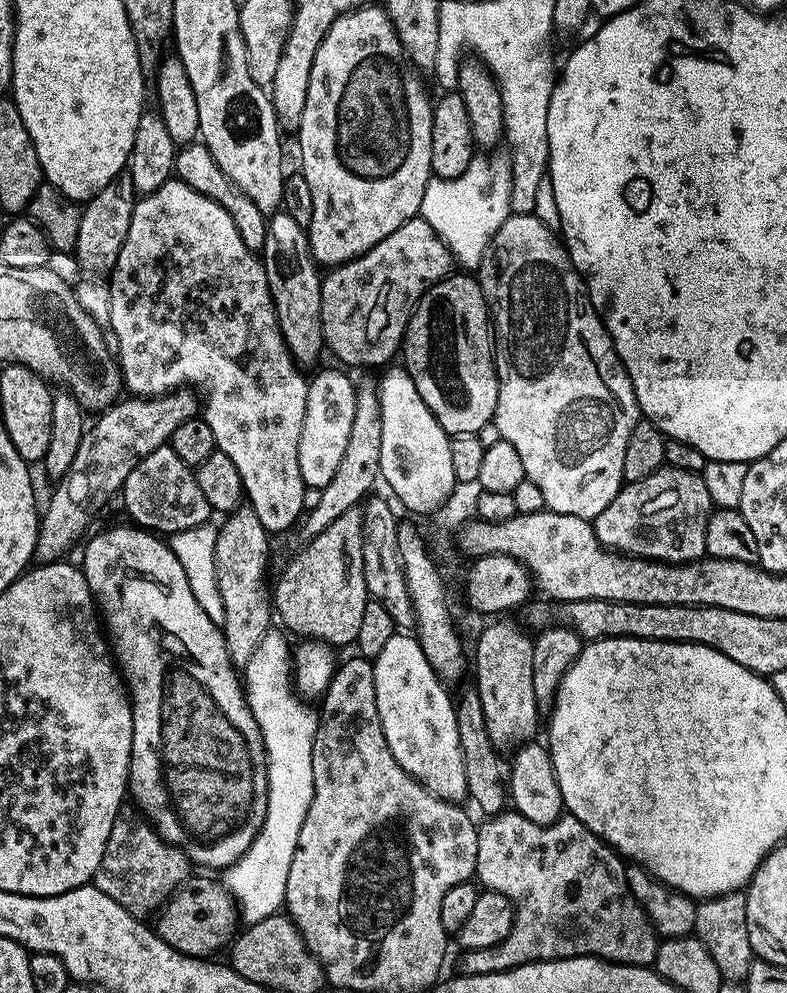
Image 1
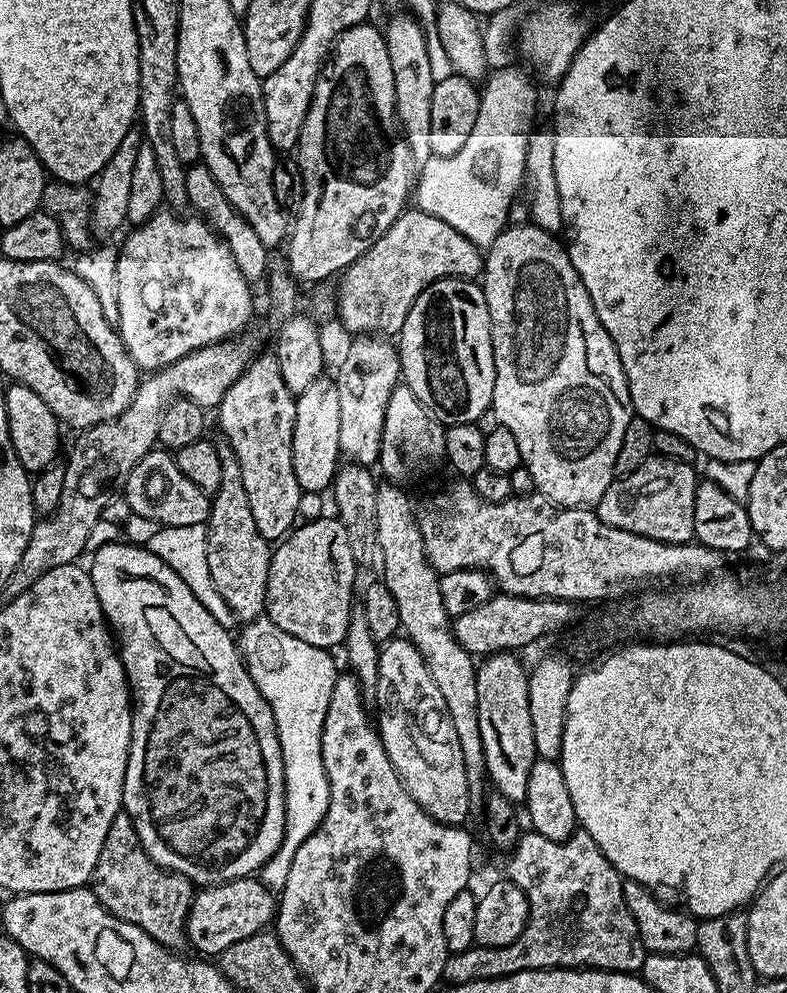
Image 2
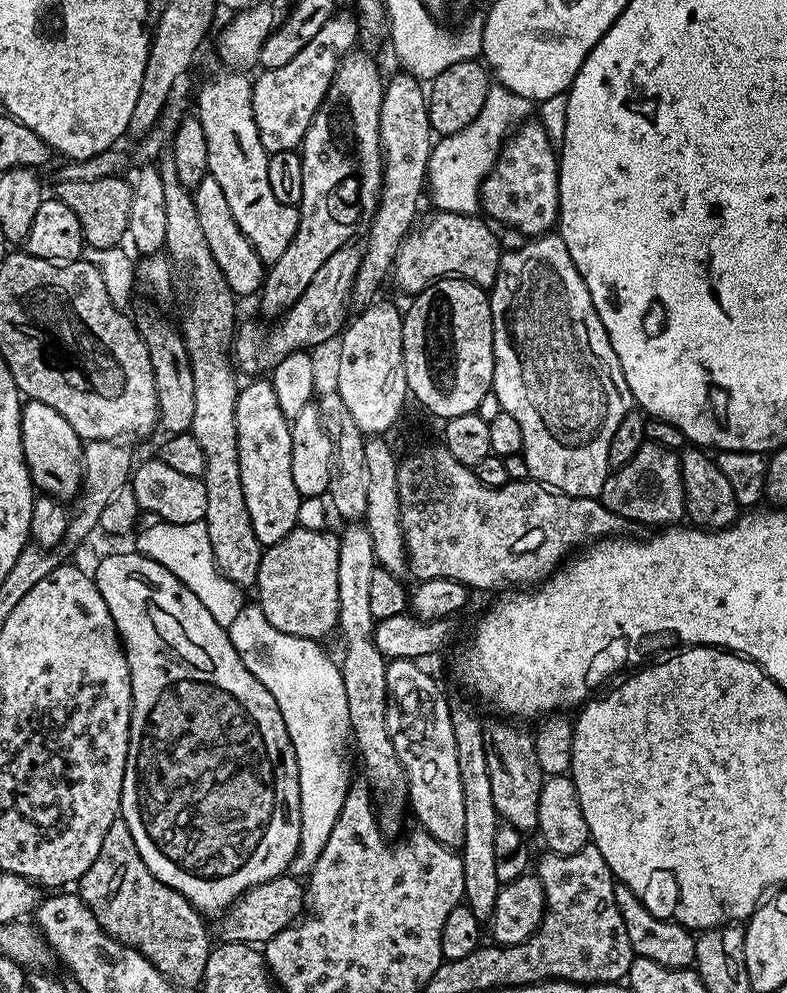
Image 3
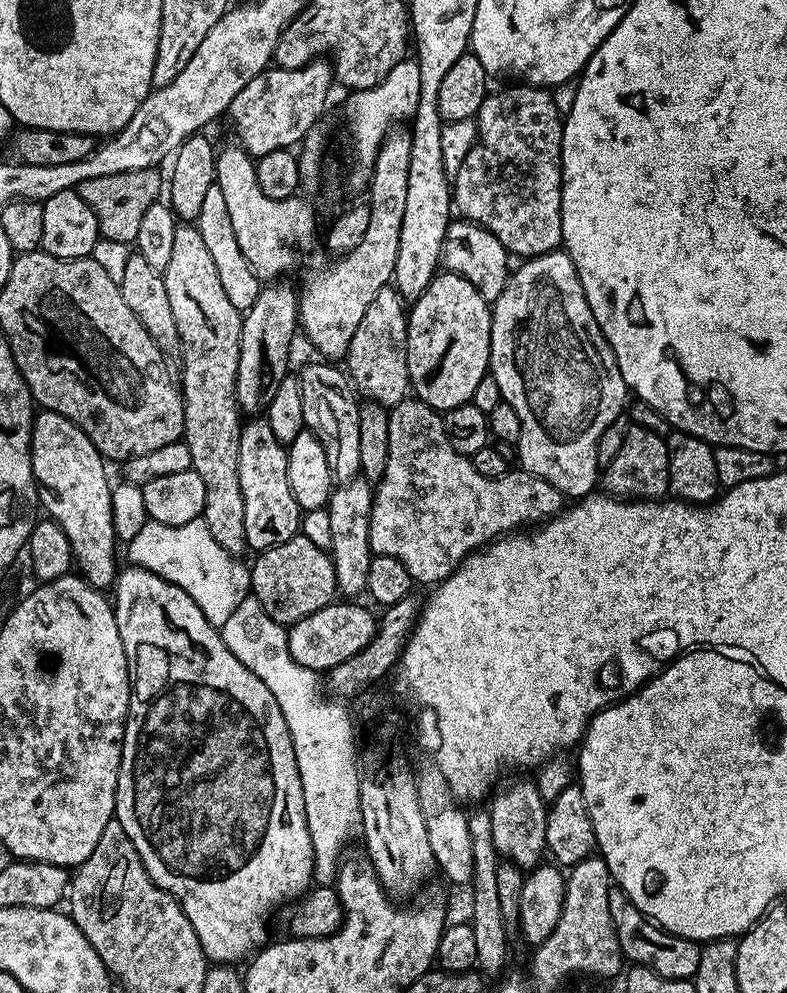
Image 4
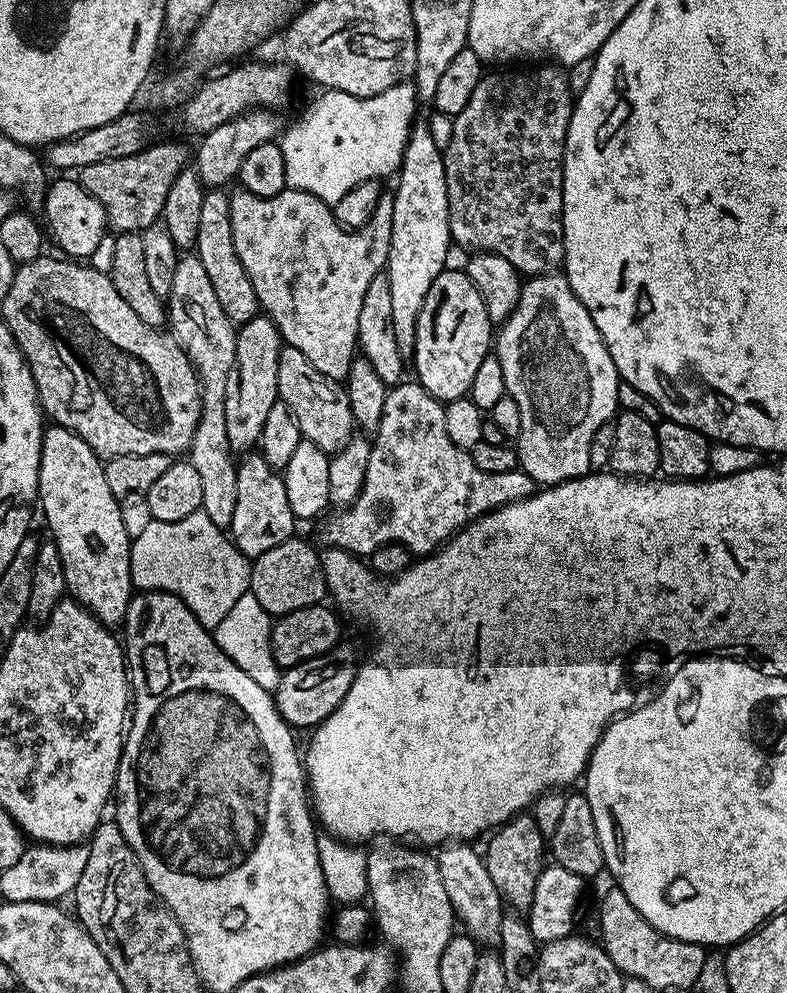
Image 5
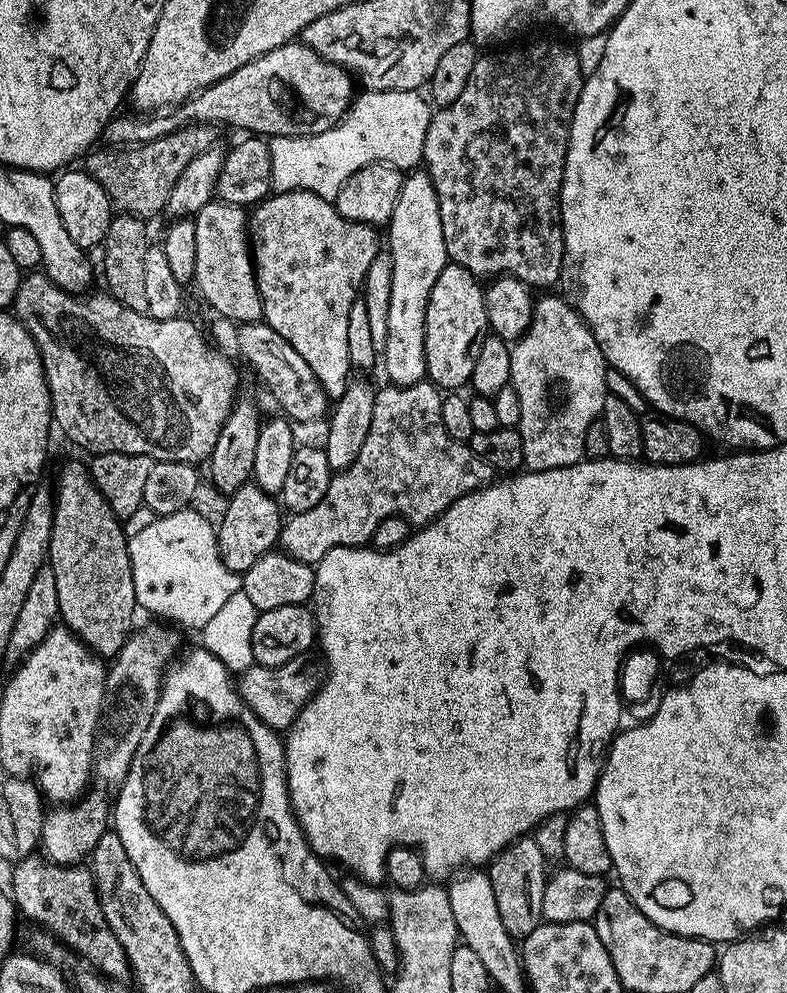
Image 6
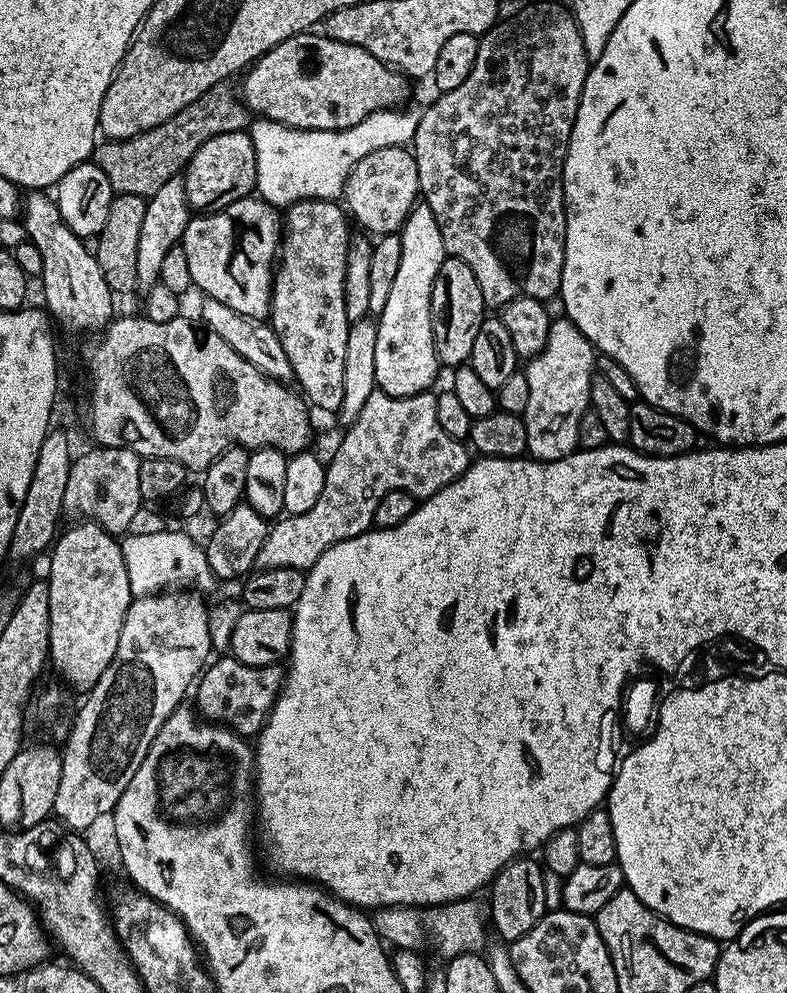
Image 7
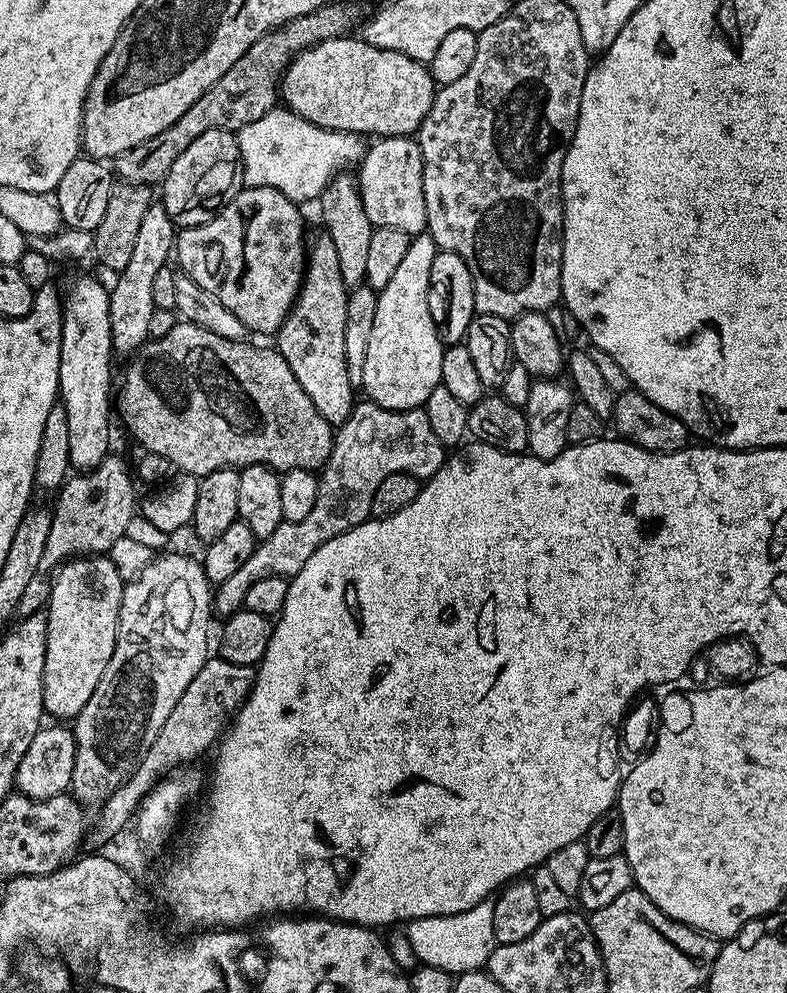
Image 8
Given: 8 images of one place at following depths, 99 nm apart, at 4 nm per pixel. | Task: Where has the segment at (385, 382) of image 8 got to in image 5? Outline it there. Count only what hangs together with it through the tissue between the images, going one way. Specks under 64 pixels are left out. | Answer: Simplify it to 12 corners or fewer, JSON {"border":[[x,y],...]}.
{"border":[[413,123],[386,271],[394,339],[411,357],[452,235],[444,154]]}

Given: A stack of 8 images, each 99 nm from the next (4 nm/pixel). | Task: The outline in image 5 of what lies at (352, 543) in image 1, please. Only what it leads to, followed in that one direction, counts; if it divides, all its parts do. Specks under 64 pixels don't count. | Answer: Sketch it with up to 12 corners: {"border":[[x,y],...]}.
{"border":[[293,538],[255,557],[250,591],[273,618],[325,599],[321,553]]}

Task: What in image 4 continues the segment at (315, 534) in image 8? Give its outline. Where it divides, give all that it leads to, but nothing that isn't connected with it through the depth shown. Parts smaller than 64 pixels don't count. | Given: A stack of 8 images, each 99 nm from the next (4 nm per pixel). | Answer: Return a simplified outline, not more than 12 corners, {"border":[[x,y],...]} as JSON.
{"border":[[425,400],[390,409],[368,538],[417,585],[565,507],[485,478]]}

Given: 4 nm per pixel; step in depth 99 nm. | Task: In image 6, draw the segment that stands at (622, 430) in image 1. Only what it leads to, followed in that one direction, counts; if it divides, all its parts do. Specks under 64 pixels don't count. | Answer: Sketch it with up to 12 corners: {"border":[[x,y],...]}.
{"border":[[563,295],[511,345],[524,468],[585,459],[608,362]]}

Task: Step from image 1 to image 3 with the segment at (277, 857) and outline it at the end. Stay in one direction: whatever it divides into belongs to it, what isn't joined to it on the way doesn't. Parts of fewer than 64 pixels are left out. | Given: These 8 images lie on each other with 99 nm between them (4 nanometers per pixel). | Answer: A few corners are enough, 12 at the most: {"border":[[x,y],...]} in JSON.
{"border":[[245,603],[226,631],[294,746],[307,874],[350,787],[340,665]]}

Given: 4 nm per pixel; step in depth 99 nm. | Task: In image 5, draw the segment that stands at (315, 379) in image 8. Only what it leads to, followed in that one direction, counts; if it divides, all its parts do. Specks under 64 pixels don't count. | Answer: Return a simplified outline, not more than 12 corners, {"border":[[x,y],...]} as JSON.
{"border":[[286,187],[228,196],[234,254],[289,348],[347,381],[385,271],[381,195],[360,228]]}

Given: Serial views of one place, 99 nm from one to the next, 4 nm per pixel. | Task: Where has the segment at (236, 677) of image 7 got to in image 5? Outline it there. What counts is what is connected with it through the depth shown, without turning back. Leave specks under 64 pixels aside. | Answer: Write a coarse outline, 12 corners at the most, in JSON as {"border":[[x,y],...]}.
{"border":[[337,646],[281,673],[276,708],[315,728],[348,696],[358,655]]}

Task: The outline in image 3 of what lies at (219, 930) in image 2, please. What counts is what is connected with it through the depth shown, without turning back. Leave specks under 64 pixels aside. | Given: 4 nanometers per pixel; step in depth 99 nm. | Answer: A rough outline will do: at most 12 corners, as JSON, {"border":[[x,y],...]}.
{"border":[[292,874],[243,892],[219,917],[219,939],[263,946],[306,912]]}

